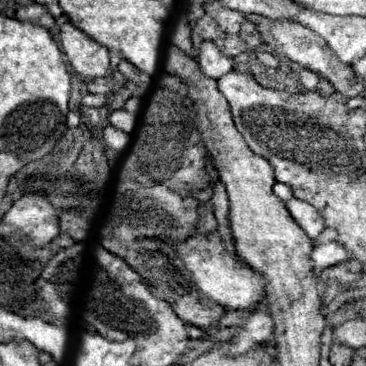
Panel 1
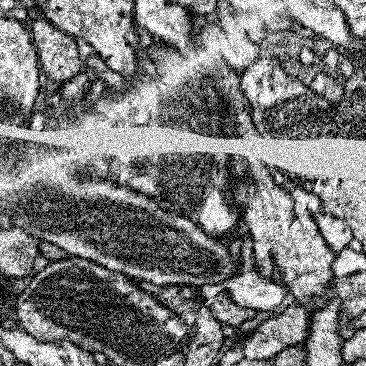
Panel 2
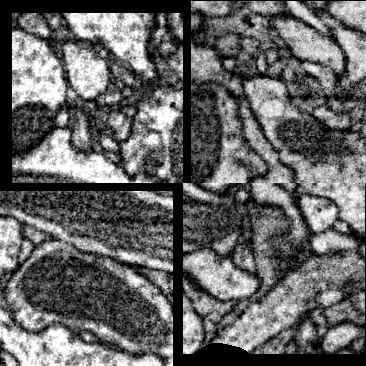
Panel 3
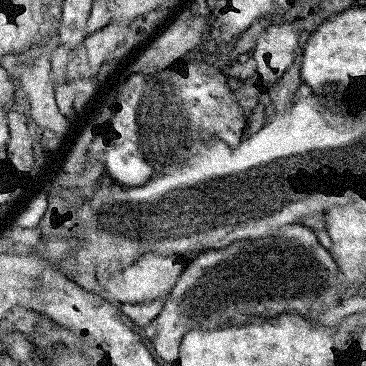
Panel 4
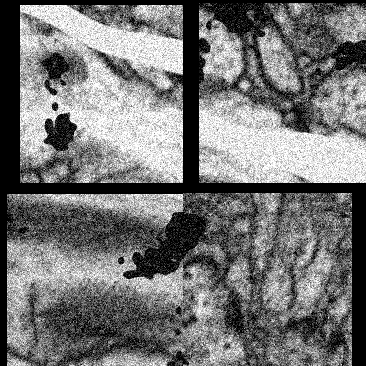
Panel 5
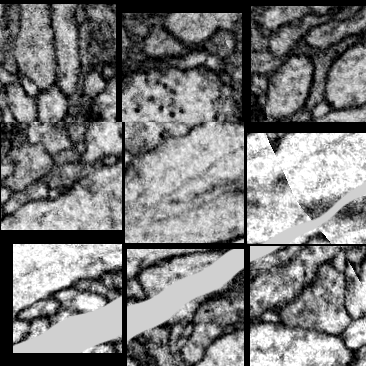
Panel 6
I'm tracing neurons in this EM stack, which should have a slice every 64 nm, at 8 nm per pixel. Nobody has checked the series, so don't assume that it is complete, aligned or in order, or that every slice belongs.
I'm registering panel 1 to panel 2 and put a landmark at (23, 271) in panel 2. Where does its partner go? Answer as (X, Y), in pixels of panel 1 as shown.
(38, 251)

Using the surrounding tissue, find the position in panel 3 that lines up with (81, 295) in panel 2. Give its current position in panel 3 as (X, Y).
(70, 277)

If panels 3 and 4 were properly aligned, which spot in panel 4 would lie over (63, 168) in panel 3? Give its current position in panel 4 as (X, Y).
(299, 143)

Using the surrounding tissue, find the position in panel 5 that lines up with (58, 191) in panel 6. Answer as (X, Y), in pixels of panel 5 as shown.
(119, 64)

